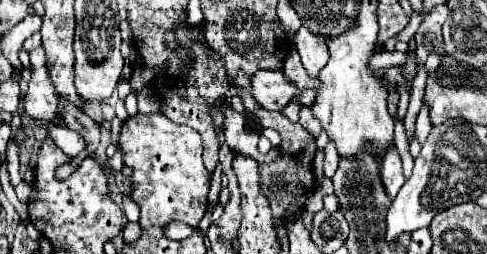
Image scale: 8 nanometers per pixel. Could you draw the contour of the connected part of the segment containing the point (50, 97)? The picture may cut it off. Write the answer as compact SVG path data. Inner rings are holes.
M42 47L30 51L30 71L32 71L32 79L28 85L24 109L34 119L54 121L58 111L58 95L54 93L54 87L50 83L45 51Z

